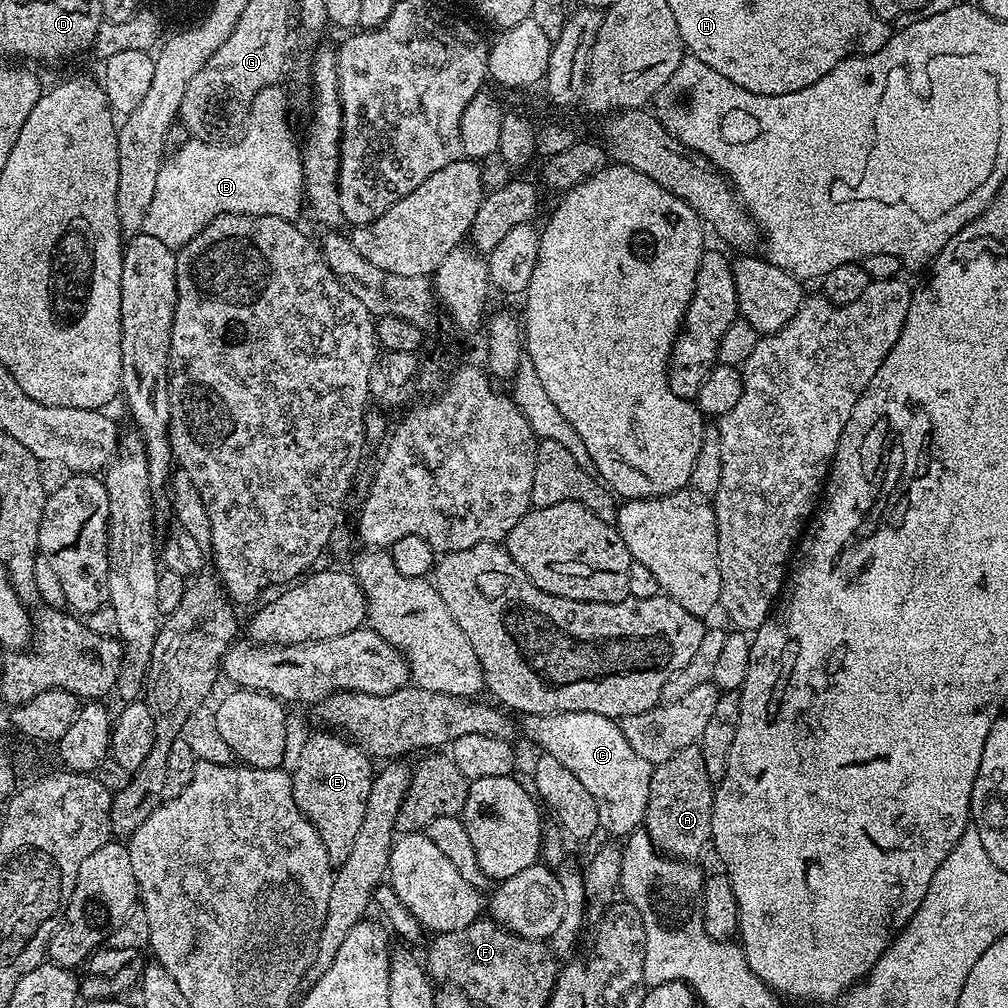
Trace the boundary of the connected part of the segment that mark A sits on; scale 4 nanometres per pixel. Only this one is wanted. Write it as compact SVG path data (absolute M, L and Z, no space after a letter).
M696 744L678 750L674 758L655 765L650 778L650 802L642 825L661 853L691 861L712 839L712 797L714 781L706 770L702 750Z

